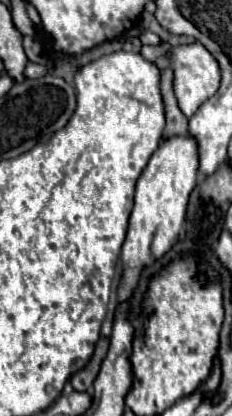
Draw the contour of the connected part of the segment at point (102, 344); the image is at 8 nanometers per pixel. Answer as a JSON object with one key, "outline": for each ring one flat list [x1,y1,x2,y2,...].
{"outline":[[101,338,97,342,97,346,95,346,95,352,93,352,89,364,71,378,73,390,77,390,77,392,89,392,93,388,93,380,95,380,95,376,99,372,99,366,101,366,101,362,103,362,103,358,107,354,107,348,109,348,109,340]]}

